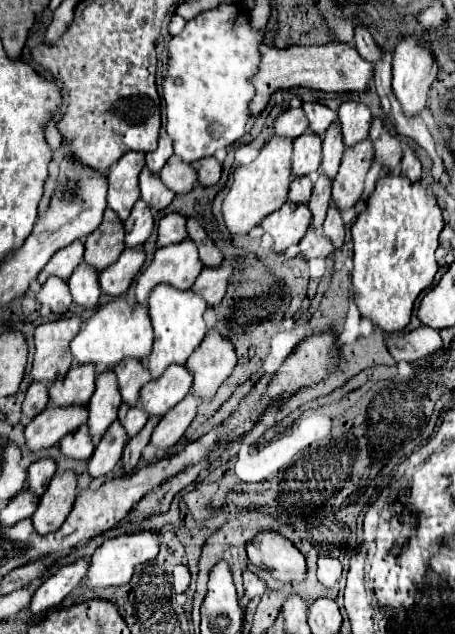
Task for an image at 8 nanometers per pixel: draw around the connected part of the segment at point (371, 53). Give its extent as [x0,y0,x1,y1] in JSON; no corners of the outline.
[355,27,381,63]

